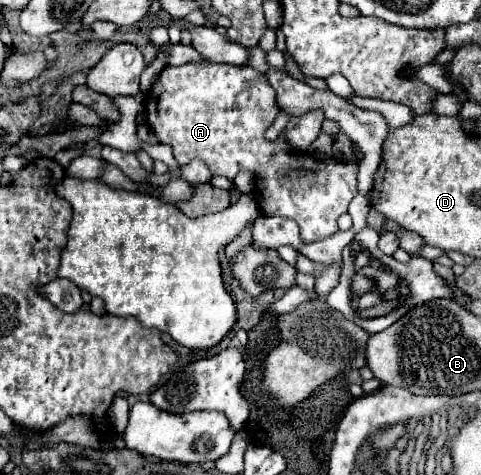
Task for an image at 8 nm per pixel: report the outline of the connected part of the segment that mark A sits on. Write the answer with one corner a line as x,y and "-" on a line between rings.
187,63
187,65
179,65
179,67
167,65
167,67
163,69
163,73
159,75
157,83
153,85
153,89
149,91
147,99
145,99
145,113
147,113
147,123
149,123
149,127
153,127
155,135
159,137
159,141
173,147
173,155
175,155
175,159
177,159
179,165
185,165
185,163
189,163
191,159
201,159
201,161
209,167
211,173
215,173
215,175
225,175
229,181
233,181
239,171
249,171
249,173
253,173
253,175
255,175
255,195
253,195
253,199
257,201
261,213
267,215
267,217
271,215
271,217
285,217
285,219
295,221
295,223
299,225
301,239
303,239
305,245
315,243
315,241
321,241
321,239
333,235
333,233
337,231
337,219
339,219
339,215
347,213
347,207
349,207
351,199
359,193
359,189
357,189
359,159
357,159
357,157
351,157
349,161
339,161
339,159
335,159
335,157
321,161
321,159
315,159
315,157
309,155
309,153
303,153
303,155
301,155
301,153
295,153
293,147
291,147
291,143
287,143
287,139
283,137
283,133
281,133
275,141
265,139
267,127
271,127
271,123
275,121
275,117
277,117
277,113
279,113
279,105
277,105
275,89
267,83
267,77
265,77
263,73
259,73
259,71
243,71
243,69
237,67
237,65
213,65
213,63

